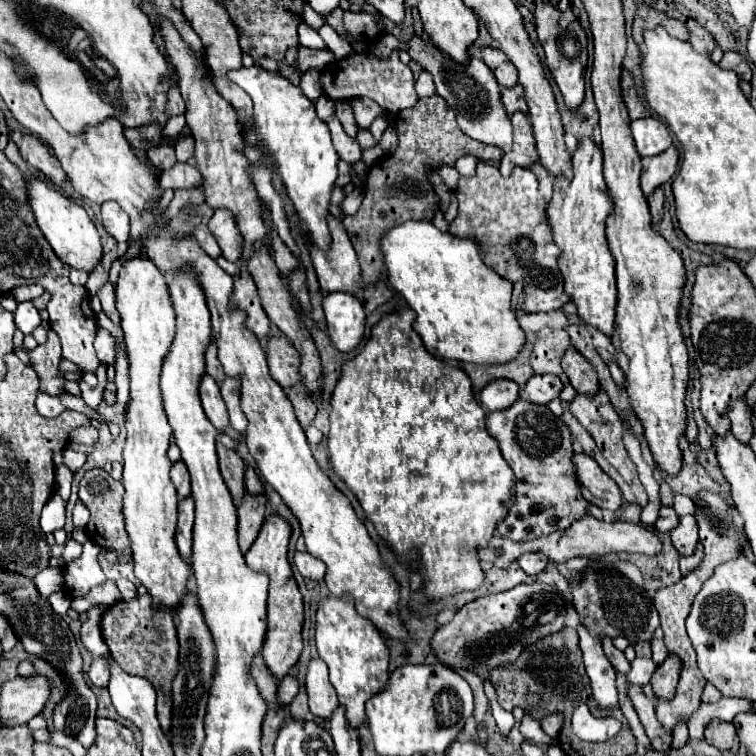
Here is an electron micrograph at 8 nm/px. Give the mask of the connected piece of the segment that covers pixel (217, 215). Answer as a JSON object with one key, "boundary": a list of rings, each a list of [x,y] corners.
{"boundary":[[[216,210],[208,222],[208,228],[214,234],[218,246],[222,248],[222,258],[238,262],[242,252],[242,236],[232,222],[232,214],[228,210]]]}

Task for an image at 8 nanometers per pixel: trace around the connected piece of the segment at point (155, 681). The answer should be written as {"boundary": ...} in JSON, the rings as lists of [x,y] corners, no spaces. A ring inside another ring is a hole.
{"boundary":[[[148,594],[136,596],[132,600],[122,600],[104,612],[102,636],[124,672],[132,676],[142,676],[154,686],[154,690],[158,692],[156,716],[162,726],[162,732],[168,734],[172,722],[172,680],[178,672],[178,640],[170,610],[154,612],[150,608]]]}

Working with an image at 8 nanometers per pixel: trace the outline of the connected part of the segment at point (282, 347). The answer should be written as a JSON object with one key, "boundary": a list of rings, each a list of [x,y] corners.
{"boundary":[[[270,336],[266,342],[266,358],[272,378],[282,386],[290,388],[298,384],[298,352],[290,346],[286,336]]]}

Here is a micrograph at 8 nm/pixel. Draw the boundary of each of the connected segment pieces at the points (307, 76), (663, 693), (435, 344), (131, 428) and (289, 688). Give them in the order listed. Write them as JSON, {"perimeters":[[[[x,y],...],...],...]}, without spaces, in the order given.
{"perimeters":[[[[308,70],[302,74],[302,80],[300,80],[300,88],[302,92],[312,100],[316,102],[320,96],[322,96],[322,88],[320,88],[320,72],[318,70]]],[[[670,654],[658,666],[658,670],[652,674],[652,680],[650,680],[656,698],[664,698],[664,700],[672,700],[674,698],[678,676],[680,676],[680,668],[682,668],[682,664],[678,662],[678,658],[674,658],[674,654]]],[[[410,220],[402,226],[396,226],[382,238],[382,254],[388,268],[388,280],[408,300],[410,308],[416,310],[413,328],[432,356],[456,362],[496,366],[512,362],[520,354],[526,344],[526,336],[512,310],[514,286],[482,262],[478,246],[472,240],[440,232],[432,222]]],[[[132,258],[122,264],[120,270],[120,280],[116,286],[116,308],[122,316],[122,330],[126,338],[126,348],[128,348],[128,362],[130,362],[130,400],[126,408],[126,446],[124,446],[124,522],[126,522],[126,532],[132,544],[132,560],[134,560],[134,576],[146,586],[148,594],[152,596],[152,606],[154,610],[160,608],[170,608],[172,612],[180,606],[182,598],[188,594],[188,580],[192,576],[192,568],[188,562],[180,556],[176,542],[174,542],[174,528],[176,528],[176,504],[178,496],[174,490],[174,484],[170,480],[170,458],[166,456],[168,452],[168,440],[172,436],[168,418],[164,414],[162,398],[160,398],[160,388],[158,388],[158,378],[160,378],[160,368],[166,352],[170,350],[170,342],[174,340],[174,308],[170,302],[170,292],[164,274],[146,258]]],[[[286,674],[280,680],[280,690],[278,690],[278,698],[282,706],[288,706],[296,694],[298,694],[298,680],[292,674]]]]}

